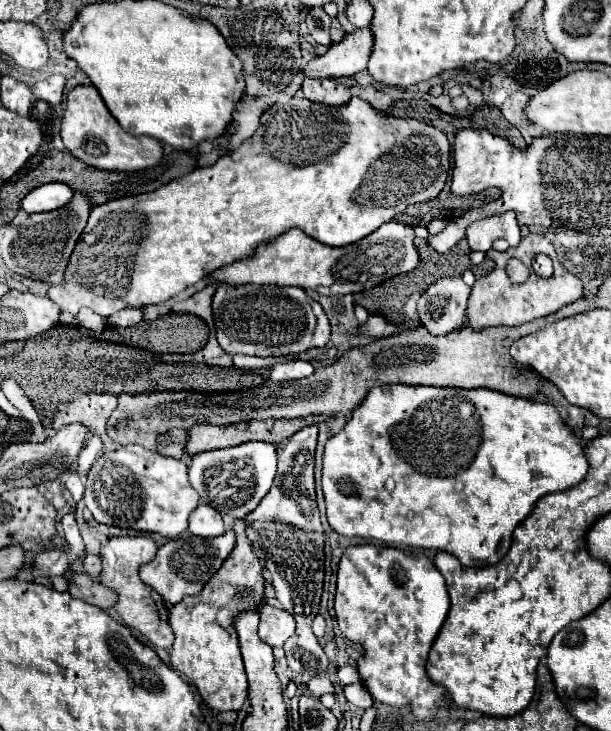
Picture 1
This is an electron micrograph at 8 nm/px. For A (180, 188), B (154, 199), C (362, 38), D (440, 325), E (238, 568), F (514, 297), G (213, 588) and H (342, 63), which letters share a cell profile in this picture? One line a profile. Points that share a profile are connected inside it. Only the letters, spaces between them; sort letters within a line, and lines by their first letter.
A B
C H
D
E G
F

